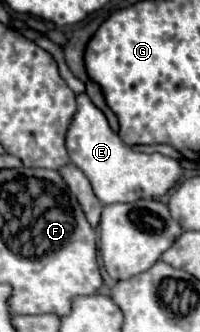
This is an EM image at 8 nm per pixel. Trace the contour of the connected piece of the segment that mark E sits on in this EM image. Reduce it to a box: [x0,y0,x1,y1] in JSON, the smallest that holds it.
[67,93,183,205]

